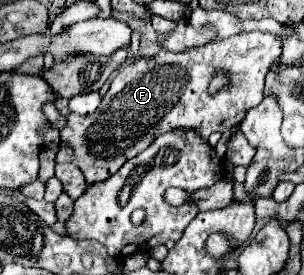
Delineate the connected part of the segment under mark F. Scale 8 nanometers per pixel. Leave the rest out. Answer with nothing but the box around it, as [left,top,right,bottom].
[56,32,282,184]

